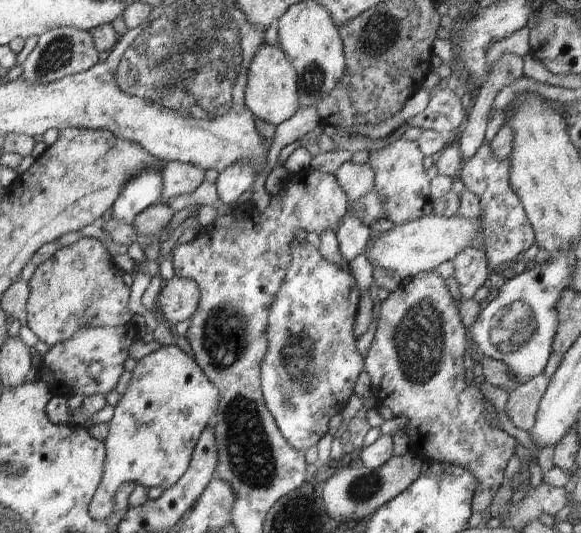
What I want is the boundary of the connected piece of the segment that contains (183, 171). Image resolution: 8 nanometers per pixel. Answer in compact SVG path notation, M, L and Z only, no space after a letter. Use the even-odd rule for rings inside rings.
M166 163L162 169L163 191L160 201L166 202L173 197L193 193L205 181L205 172L201 167L189 163Z

